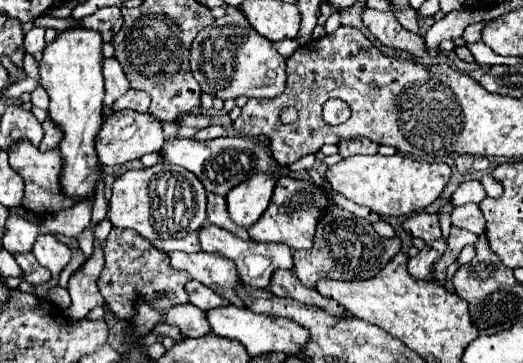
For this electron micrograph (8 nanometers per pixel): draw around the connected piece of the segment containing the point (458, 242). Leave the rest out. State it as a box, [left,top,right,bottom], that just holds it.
[435,227,477,283]

